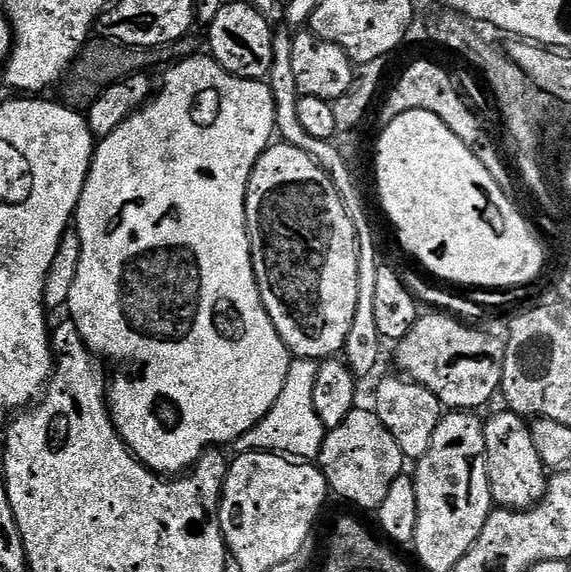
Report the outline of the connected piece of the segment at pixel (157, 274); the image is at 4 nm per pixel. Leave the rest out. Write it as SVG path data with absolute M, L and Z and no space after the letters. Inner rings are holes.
M206 58L206 60L181 60L177 65L175 64L168 69L170 72L166 74L165 81L161 84L161 89L158 92L156 89L152 99L144 106L138 108L132 116L129 116L123 121L113 133L101 138L96 145L93 161L89 167L85 185L83 186L83 194L79 198L75 213L75 230L81 239L81 257L79 258L79 274L75 274L75 286L71 286L71 294L69 295L67 305L68 315L71 317L73 325L79 330L82 342L89 347L90 353L96 354L98 357L100 357L99 355L106 356L109 360L126 360L129 364L137 364L134 366L133 373L130 376L117 376L110 384L108 381L107 407L109 409L109 417L113 420L113 425L116 426L117 432L123 438L125 445L131 449L134 456L146 468L158 474L184 473L186 470L192 468L197 463L198 458L205 452L216 449L218 446L225 446L221 444L232 445L240 436L247 434L247 430L254 428L267 414L267 410L271 410L271 406L275 406L275 398L279 398L279 390L283 390L283 382L287 382L287 370L289 369L289 361L291 359L289 347L283 342L279 330L275 330L275 326L263 306L263 298L261 297L261 291L257 285L255 270L253 269L251 246L249 245L249 231L245 225L245 195L247 194L247 186L253 173L253 167L258 158L264 154L266 148L274 143L275 140L275 133L277 131L277 106L275 104L275 98L271 94L269 85L265 80L248 80L247 78L228 75L222 68L217 67L216 60L212 58Z

